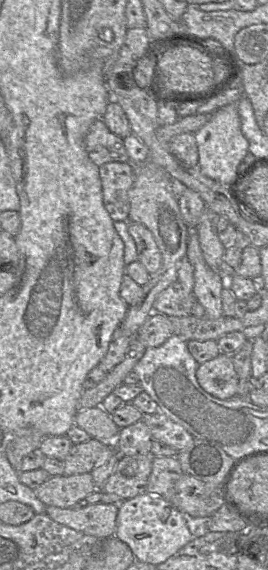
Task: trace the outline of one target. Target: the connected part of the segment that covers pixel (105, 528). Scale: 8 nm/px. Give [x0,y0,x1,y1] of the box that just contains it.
[45,503,118,539]

